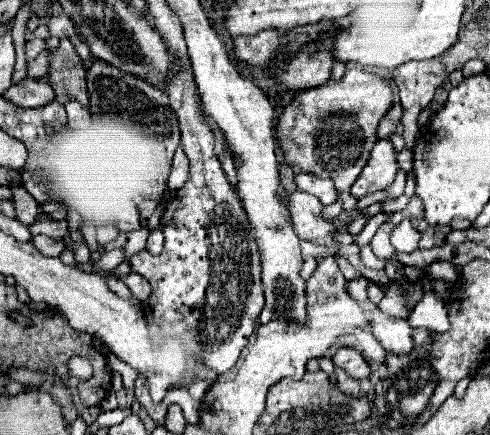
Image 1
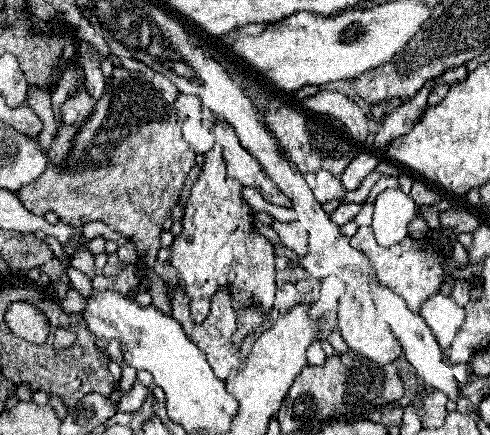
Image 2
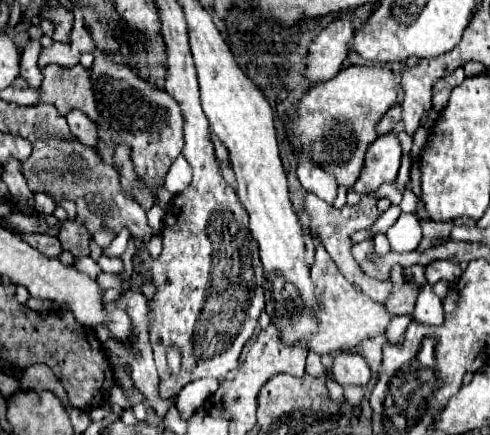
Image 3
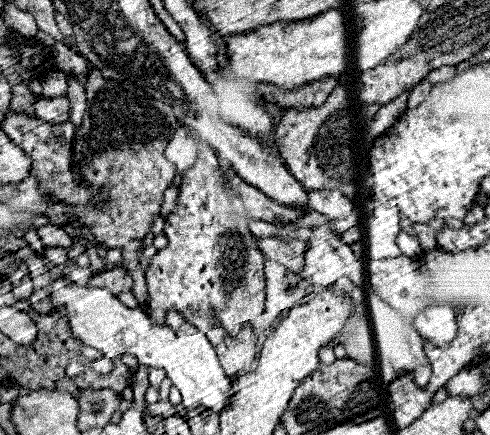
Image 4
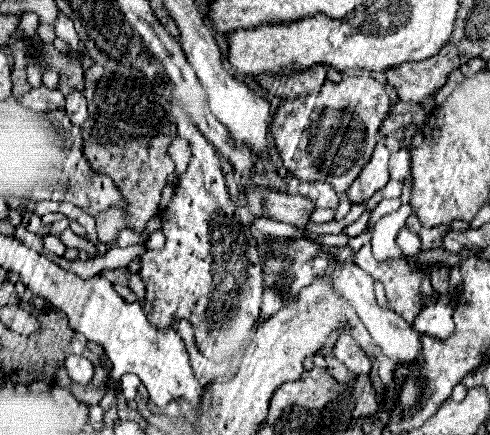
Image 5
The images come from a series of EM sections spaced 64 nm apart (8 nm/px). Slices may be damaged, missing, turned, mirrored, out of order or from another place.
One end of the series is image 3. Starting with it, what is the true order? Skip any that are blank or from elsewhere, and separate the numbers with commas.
3, 1, 5, 4, 2

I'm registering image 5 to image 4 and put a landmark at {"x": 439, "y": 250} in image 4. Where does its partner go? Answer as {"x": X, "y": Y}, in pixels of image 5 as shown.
{"x": 439, "y": 254}

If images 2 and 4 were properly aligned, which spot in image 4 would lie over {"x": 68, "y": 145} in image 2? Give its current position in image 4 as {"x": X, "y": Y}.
{"x": 56, "y": 149}

